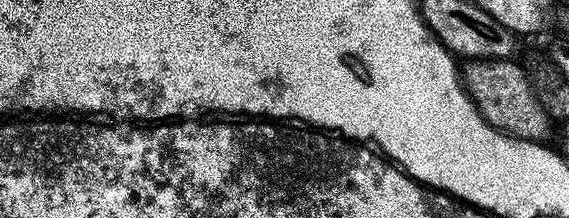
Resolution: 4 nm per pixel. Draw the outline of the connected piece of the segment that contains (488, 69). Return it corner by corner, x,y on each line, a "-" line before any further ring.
476,59
461,71
463,85
471,96
479,114
490,127
495,127
513,139
526,139
529,143
546,140
547,130
553,126
547,111
535,96
532,76
521,64
509,59

